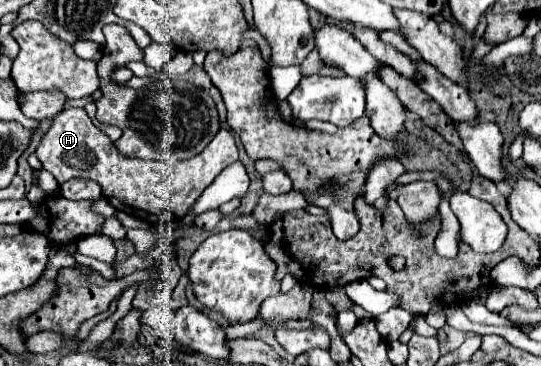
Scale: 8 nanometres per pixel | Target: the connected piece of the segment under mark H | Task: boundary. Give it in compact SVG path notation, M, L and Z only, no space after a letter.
M64 109L56 115L52 127L40 139L36 155L42 169L50 171L58 183L74 177L92 179L102 187L102 195L112 199L108 203L112 203L118 211L162 227L170 227L182 219L198 195L216 179L216 175L238 161L234 137L226 129L220 129L202 153L184 161L146 161L126 157L98 127L94 127L84 109Z

